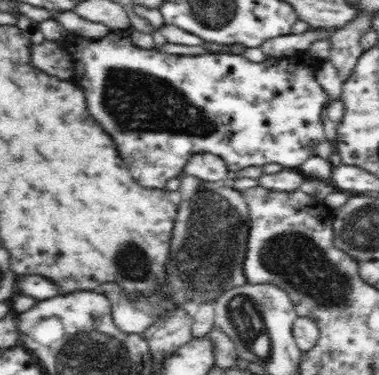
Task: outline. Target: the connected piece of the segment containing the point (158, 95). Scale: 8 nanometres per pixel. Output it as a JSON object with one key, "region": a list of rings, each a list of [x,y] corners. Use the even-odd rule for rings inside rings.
{"region":[[[110,27],[108,35],[104,39],[90,40],[84,37],[74,39],[74,45],[70,45],[70,37],[64,46],[67,53],[72,57],[74,63],[75,75],[71,82],[80,88],[85,95],[86,105],[90,115],[104,127],[104,131],[114,139],[121,159],[124,159],[130,176],[142,187],[148,189],[165,190],[165,186],[170,179],[182,175],[185,169],[185,163],[192,154],[200,152],[210,152],[222,157],[226,162],[229,171],[240,172],[246,167],[260,167],[266,163],[278,163],[286,169],[296,169],[302,165],[306,159],[314,156],[314,148],[318,142],[325,140],[324,125],[322,121],[322,111],[328,108],[331,103],[331,97],[327,91],[318,83],[317,77],[314,77],[316,67],[321,65],[321,59],[318,57],[308,57],[304,55],[294,55],[294,57],[282,57],[282,59],[268,59],[264,63],[252,63],[243,55],[228,55],[227,53],[208,53],[208,55],[171,55],[170,53],[158,52],[156,49],[139,49],[132,44],[130,37],[127,37],[126,30],[116,30]]]}

